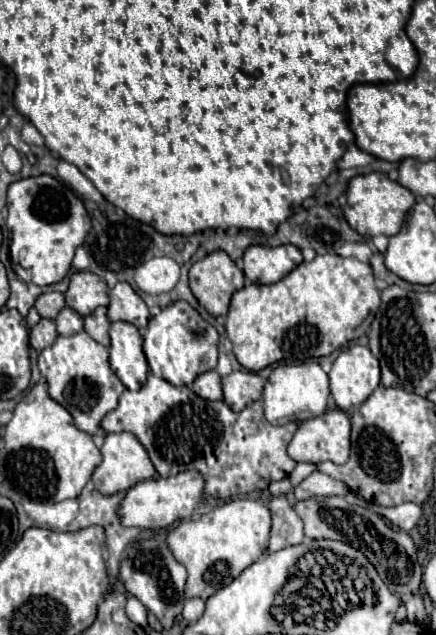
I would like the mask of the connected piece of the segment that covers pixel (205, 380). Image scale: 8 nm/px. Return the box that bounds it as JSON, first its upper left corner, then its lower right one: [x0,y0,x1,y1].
[192,370,222,400]

